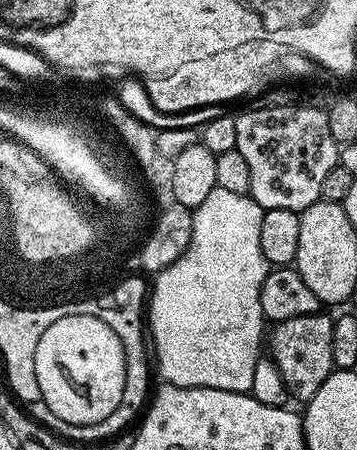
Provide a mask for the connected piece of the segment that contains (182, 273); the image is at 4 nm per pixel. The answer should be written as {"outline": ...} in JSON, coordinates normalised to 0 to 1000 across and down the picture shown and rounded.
{"outline":[[[599,418],[560,451],[552,464],[541,467],[543,493],[538,496],[538,531],[527,549],[493,576],[493,584],[473,589],[468,598],[440,609],[426,624],[426,649],[415,660],[415,740],[431,747],[426,758],[426,784],[443,791],[443,820],[454,827],[454,847],[504,860],[571,860],[574,864],[613,864],[616,869],[661,869],[664,873],[700,873],[709,867],[711,836],[723,829],[723,773],[737,773],[739,740],[734,749],[734,722],[739,707],[728,682],[728,638],[739,629],[751,604],[751,591],[739,567],[728,558],[728,496],[739,467],[697,433],[661,433],[653,424],[627,424]]]}

